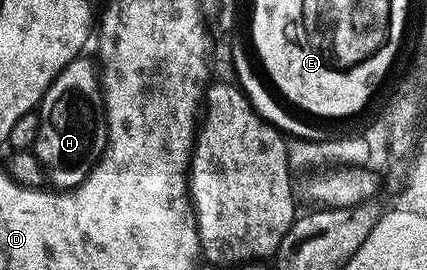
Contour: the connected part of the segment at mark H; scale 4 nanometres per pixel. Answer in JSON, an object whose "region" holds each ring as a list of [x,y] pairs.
{"region":[[[87,56],[75,58],[51,82],[51,87],[45,91],[43,100],[37,107],[39,127],[37,128],[33,153],[43,168],[46,181],[52,182],[50,185],[60,191],[74,190],[76,186],[81,185],[87,179],[87,173],[90,172],[93,163],[96,161],[97,151],[101,152],[107,147],[109,127],[103,112],[101,78],[93,62],[92,66]]]}

